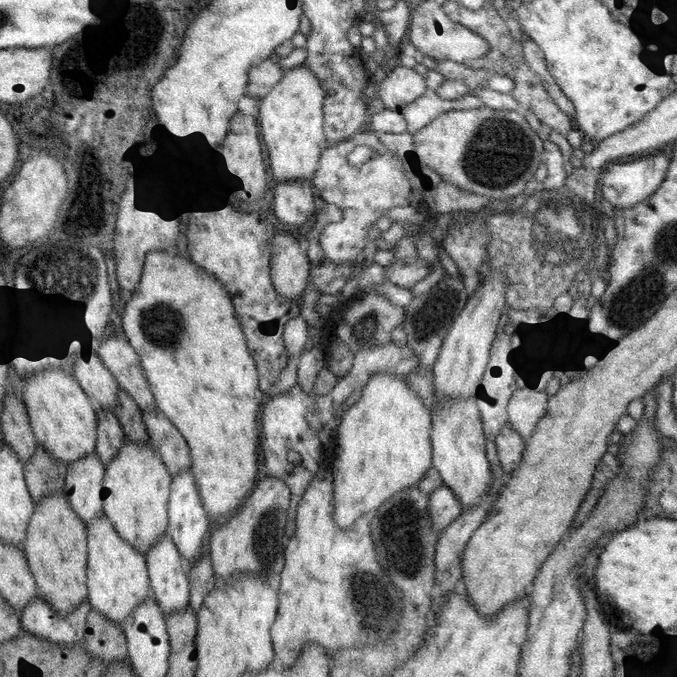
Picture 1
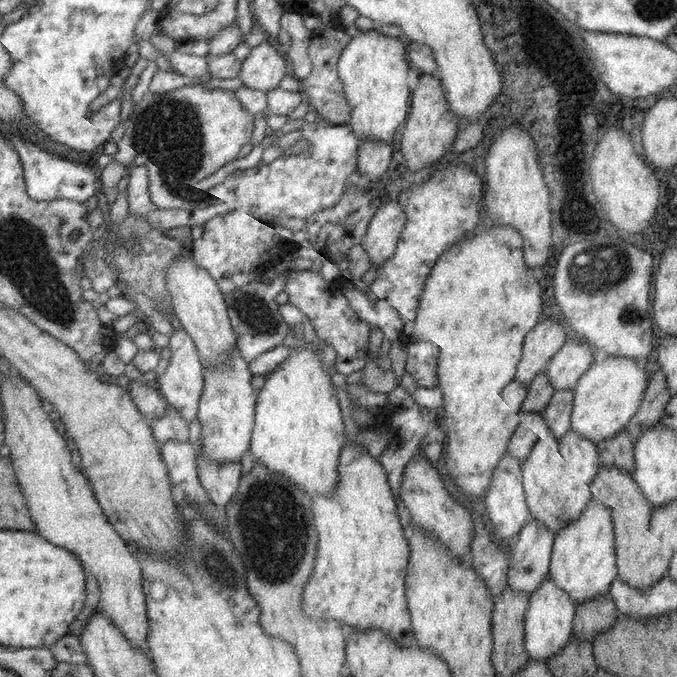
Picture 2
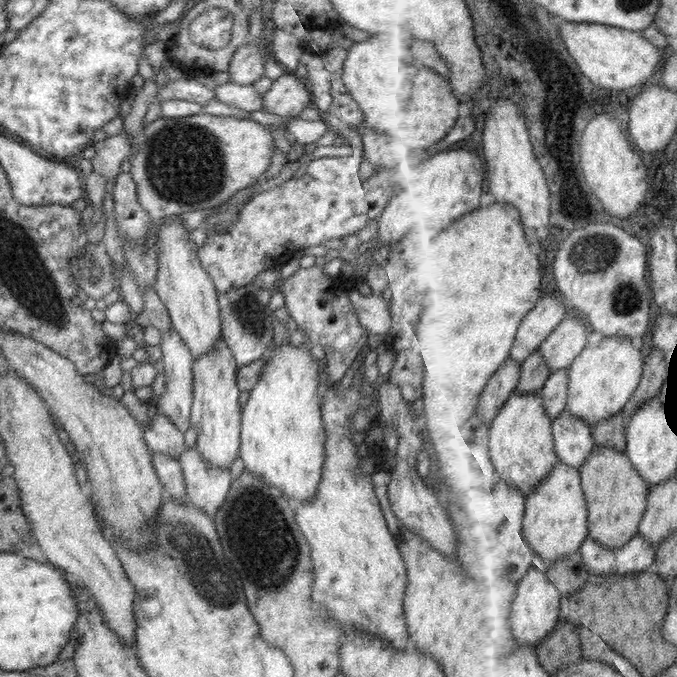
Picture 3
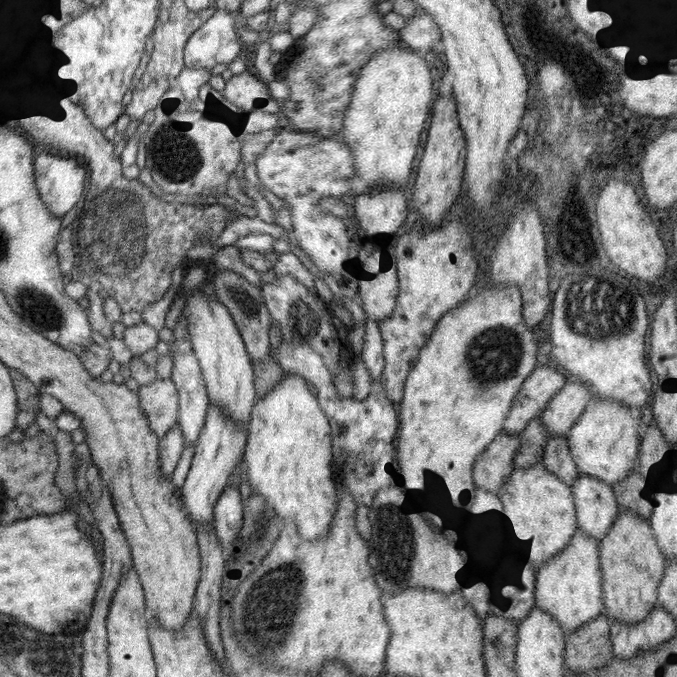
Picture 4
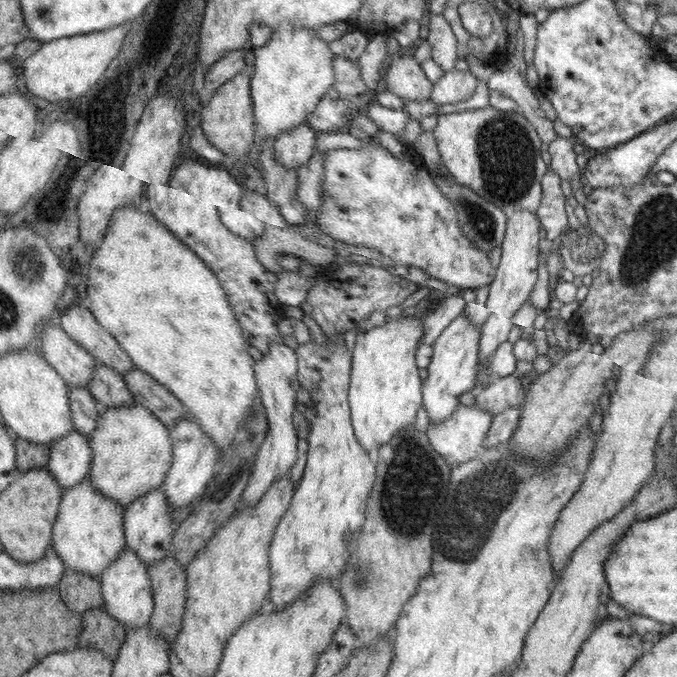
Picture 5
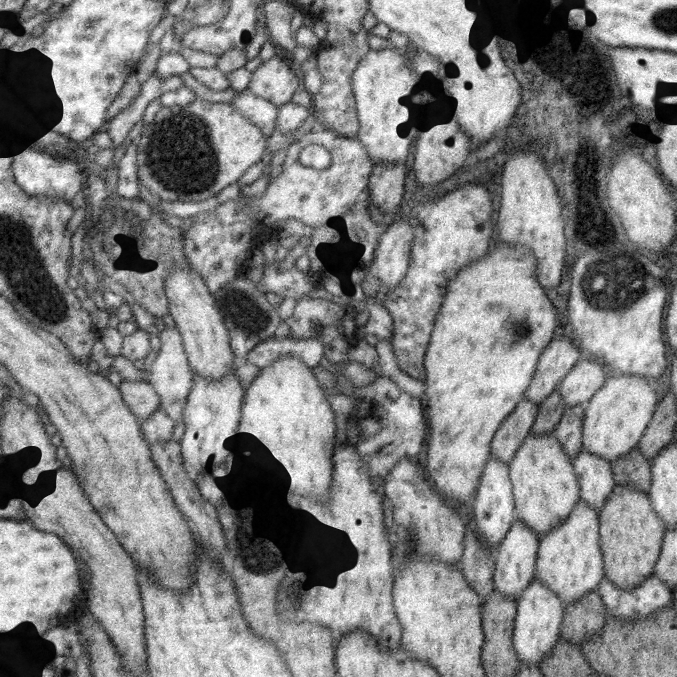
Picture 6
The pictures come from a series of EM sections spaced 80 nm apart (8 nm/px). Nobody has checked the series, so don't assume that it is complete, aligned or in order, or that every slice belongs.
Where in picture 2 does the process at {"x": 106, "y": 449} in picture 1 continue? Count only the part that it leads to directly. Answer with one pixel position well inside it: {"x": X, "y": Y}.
{"x": 557, "y": 413}

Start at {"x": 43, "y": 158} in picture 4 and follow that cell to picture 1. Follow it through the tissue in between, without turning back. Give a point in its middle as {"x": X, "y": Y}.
{"x": 625, "y": 185}

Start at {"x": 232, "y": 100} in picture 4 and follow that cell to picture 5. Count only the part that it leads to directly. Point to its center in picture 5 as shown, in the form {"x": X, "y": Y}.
{"x": 406, "y": 78}

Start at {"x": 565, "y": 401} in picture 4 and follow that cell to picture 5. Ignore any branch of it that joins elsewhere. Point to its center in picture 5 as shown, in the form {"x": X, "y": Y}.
{"x": 73, "y": 362}

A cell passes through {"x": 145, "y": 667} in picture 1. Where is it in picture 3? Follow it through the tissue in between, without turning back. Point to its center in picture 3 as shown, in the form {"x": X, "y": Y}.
{"x": 535, "y": 611}

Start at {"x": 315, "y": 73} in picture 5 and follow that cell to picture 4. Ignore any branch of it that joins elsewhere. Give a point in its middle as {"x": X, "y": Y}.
{"x": 394, "y": 96}

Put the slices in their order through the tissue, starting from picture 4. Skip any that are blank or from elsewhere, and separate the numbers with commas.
4, 1, 6, 2, 3, 5

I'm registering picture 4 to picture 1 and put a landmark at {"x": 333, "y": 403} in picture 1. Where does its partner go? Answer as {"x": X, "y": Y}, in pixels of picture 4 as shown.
{"x": 337, "y": 402}

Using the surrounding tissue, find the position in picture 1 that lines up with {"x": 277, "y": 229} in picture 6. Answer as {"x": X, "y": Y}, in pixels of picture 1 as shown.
{"x": 408, "y": 218}

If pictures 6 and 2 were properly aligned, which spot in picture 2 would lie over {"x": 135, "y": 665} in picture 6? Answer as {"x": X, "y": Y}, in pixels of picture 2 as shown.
{"x": 148, "y": 675}

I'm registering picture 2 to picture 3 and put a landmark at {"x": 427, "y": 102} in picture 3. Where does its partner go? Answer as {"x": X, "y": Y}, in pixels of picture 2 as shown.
{"x": 428, "y": 108}

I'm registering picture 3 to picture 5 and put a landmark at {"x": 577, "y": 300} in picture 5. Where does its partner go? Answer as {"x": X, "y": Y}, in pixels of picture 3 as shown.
{"x": 105, "y": 322}

